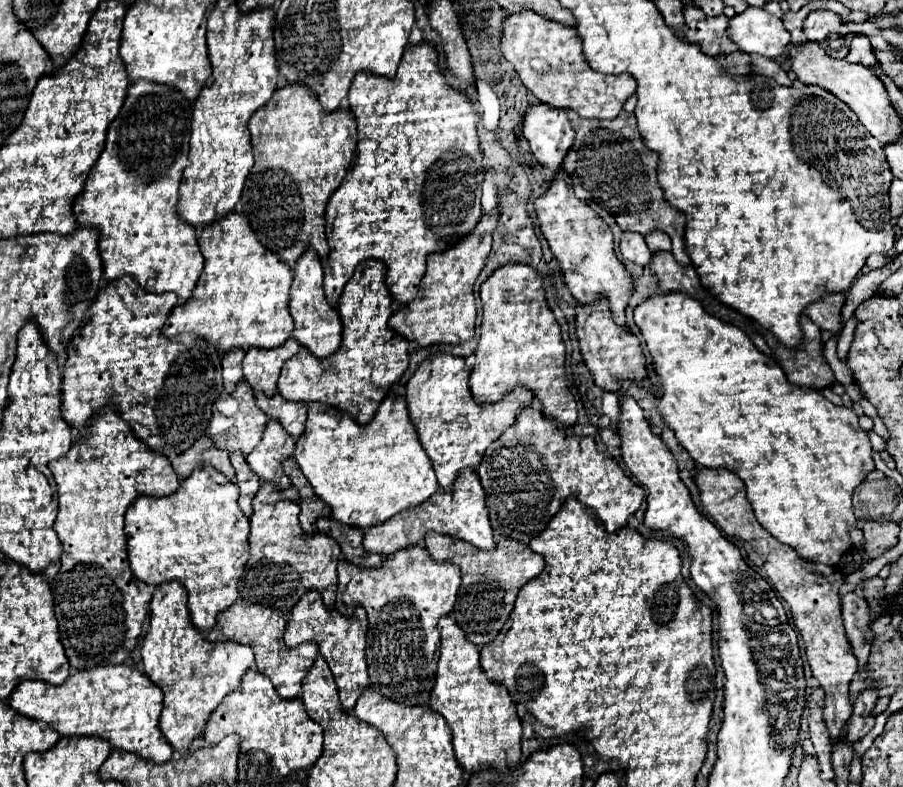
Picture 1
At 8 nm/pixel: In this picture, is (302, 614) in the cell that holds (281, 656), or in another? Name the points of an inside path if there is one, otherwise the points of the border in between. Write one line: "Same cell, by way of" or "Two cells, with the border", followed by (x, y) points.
Two cells, with the border (287, 617), (284, 644), (288, 648), (294, 648), (294, 646), (299, 646), (304, 642), (315, 642), (318, 645), (319, 655)

